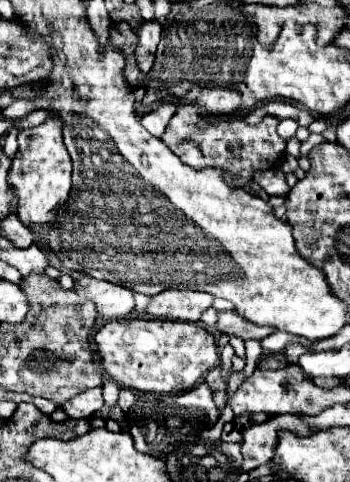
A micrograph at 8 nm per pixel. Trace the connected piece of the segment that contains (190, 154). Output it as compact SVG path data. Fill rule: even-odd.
M181 109L183 113L175 113L173 119L169 121L163 141L165 145L189 167L193 169L203 169L203 167L215 167L227 171L227 181L235 187L247 185L251 179L253 171L261 169L271 169L275 167L287 147L287 141L279 137L277 125L279 119L273 115L267 115L259 125L247 125L241 119L219 119L215 123L207 123L201 127L199 123L191 123L189 109ZM257 133L257 135L255 135Z

